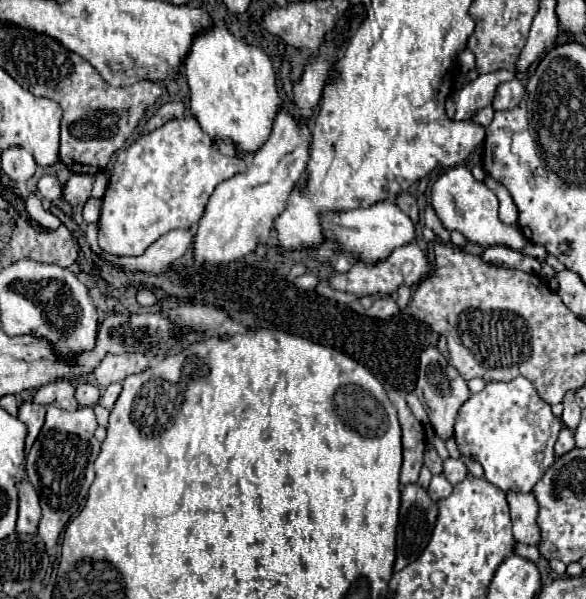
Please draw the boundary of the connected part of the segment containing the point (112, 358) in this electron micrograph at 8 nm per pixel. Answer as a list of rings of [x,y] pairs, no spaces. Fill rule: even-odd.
[[[141,353],[133,355],[105,355],[101,365],[93,371],[95,381],[99,387],[107,387],[111,383],[121,383],[131,373],[143,373],[151,367],[151,361],[145,359]]]

